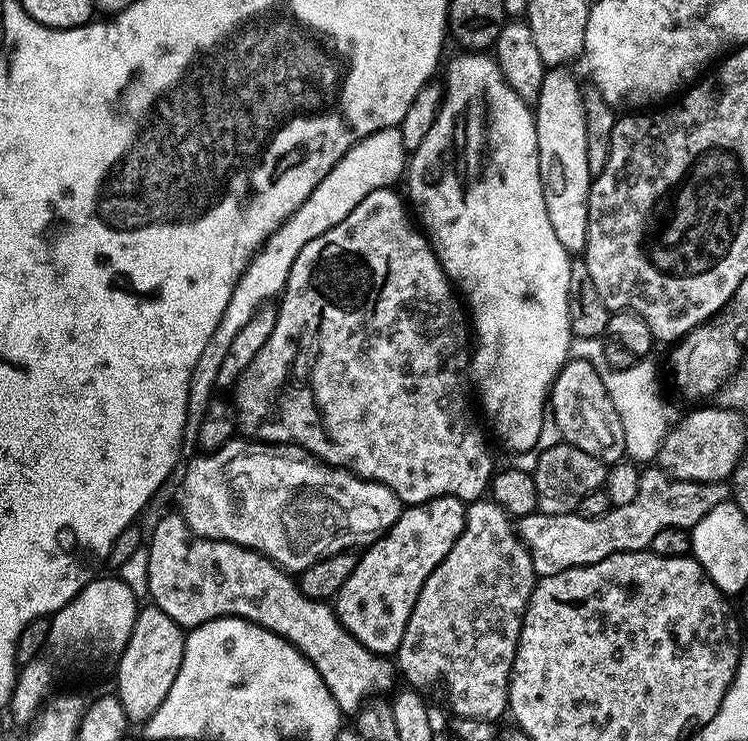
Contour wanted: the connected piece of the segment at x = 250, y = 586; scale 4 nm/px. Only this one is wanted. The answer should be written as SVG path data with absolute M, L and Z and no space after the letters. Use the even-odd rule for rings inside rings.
M180 514L164 516L157 522L156 529L152 534L150 532L150 543L146 549L149 552L146 591L152 595L151 603L158 610L162 610L166 618L174 618L179 628L191 630L215 620L231 618L249 620L251 624L281 636L311 662L314 670L318 670L322 682L326 682L334 702L344 714L359 713L373 698L383 697L380 696L383 692L390 691L396 680L398 684L398 668L391 659L375 656L373 652L366 650L366 646L362 646L362 642L358 642L358 638L351 636L342 626L331 603L306 598L299 583L283 568L277 568L273 560L267 560L249 548L225 540L203 540L188 529L188 524Z

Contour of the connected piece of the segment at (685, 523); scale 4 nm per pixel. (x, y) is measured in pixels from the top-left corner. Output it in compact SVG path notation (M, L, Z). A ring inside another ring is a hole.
M656 466L641 471L640 476L641 489L638 490L634 502L621 508L613 507L612 511L602 518L591 520L578 514L571 516L537 514L519 517L518 539L526 552L532 555L531 571L540 578L557 576L566 570L597 564L614 554L649 551L654 538L658 538L662 530L675 528L691 530L716 506L730 500L730 488L727 483L682 482L667 476Z

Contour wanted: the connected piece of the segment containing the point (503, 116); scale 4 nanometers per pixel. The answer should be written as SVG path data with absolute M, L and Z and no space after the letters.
M459 55L449 64L447 61L448 84L446 83L444 103L440 106L436 121L432 123L430 134L426 134L426 142L422 142L422 146L411 153L410 163L406 169L406 184L408 180L409 192L407 195L410 197L411 207L418 220L420 215L420 220L424 223L423 231L435 250L444 273L448 275L448 279L458 289L459 295L466 301L466 308L474 325L474 384L478 389L479 399L481 396L485 400L484 408L488 411L497 434L513 448L513 453L534 452L542 435L546 413L550 408L552 385L559 378L560 371L570 362L571 344L574 339L570 326L570 270L573 257L562 246L562 242L558 242L558 237L554 235L554 226L550 226L550 214L546 214L546 198L540 173L538 134L533 109L526 102L522 102L522 98L518 98L514 90L510 90L499 64L491 55Z

